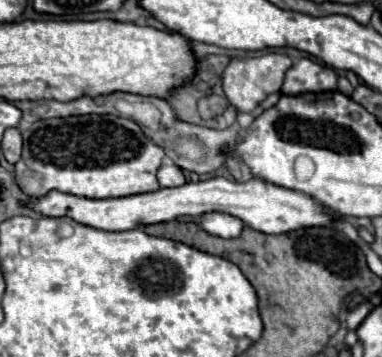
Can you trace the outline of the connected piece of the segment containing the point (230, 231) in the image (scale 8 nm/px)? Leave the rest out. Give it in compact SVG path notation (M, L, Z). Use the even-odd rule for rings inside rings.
M207 213L207 215L201 215L201 227L211 233L211 235L217 235L217 237L223 237L223 239L233 239L233 237L239 237L243 225L241 225L241 219L235 219L233 215L223 215L223 213Z

